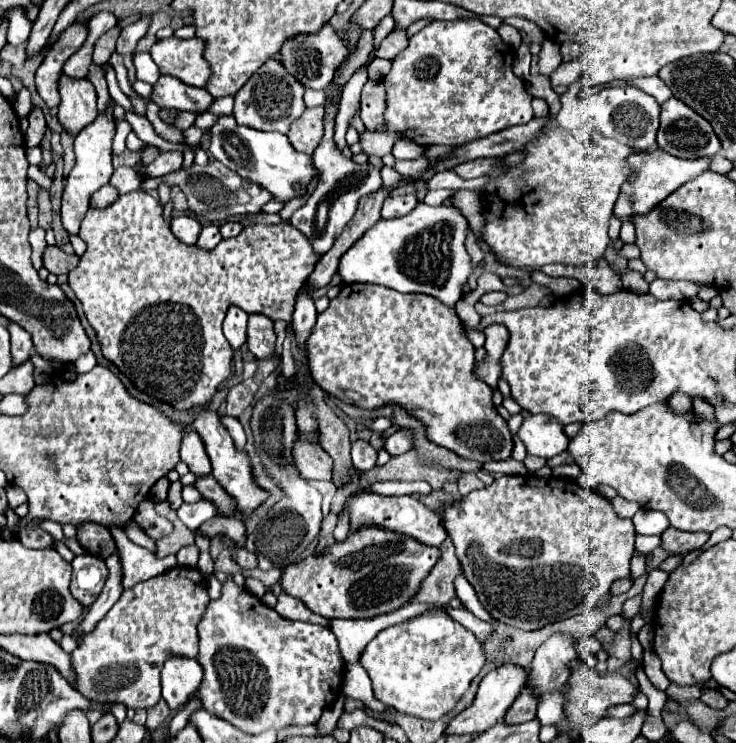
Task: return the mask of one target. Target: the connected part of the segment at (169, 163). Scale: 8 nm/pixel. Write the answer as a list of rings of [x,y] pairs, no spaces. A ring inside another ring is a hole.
[[[165,151],[159,157],[155,157],[153,163],[143,165],[137,169],[137,175],[141,173],[143,177],[163,177],[173,171],[179,171],[183,163],[183,153],[181,151]]]

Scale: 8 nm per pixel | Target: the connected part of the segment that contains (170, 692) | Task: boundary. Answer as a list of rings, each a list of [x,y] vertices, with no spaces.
[[[171,657],[161,671],[161,689],[163,699],[169,709],[183,707],[189,697],[199,689],[203,679],[203,669],[195,659]]]

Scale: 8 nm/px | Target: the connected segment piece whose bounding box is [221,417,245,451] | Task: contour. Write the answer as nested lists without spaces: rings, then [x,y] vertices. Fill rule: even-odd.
[[[221,417],[221,421],[225,423],[225,427],[229,429],[231,437],[235,443],[235,447],[239,447],[239,451],[245,447],[245,431],[241,427],[241,423],[235,417]]]

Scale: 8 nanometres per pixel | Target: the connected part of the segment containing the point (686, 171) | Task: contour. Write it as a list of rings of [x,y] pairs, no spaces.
[[[657,149],[653,153],[631,155],[631,167],[635,167],[635,175],[623,185],[623,191],[619,193],[613,209],[615,217],[619,217],[621,221],[633,221],[637,215],[647,215],[649,211],[653,211],[677,187],[695,179],[695,175],[705,173],[709,169],[709,159],[679,159]]]

